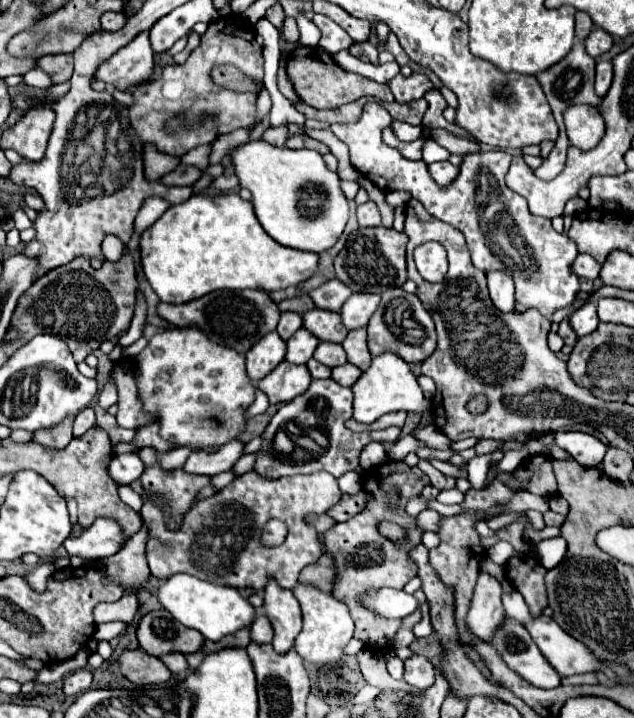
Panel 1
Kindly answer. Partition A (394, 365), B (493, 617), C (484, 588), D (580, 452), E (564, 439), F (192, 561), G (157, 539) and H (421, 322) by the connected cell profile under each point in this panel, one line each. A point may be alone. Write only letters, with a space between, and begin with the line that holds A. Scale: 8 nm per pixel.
A
B C
D E
F G
H

